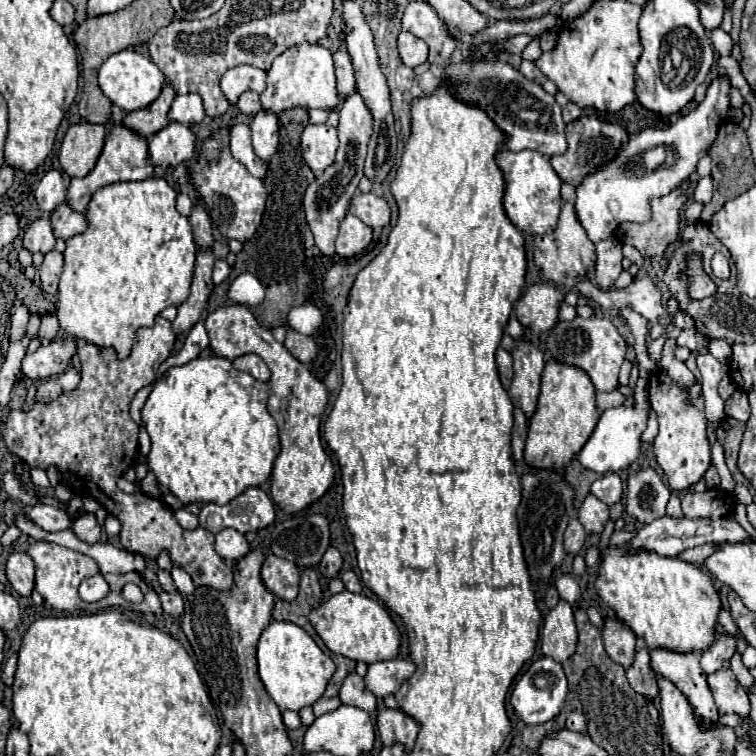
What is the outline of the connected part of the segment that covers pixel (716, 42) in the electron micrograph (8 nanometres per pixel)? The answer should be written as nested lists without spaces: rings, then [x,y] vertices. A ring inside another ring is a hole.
[[[723,29],[711,31],[711,43],[713,43],[717,55],[729,55],[731,53],[733,41],[731,41],[731,35],[727,35]]]

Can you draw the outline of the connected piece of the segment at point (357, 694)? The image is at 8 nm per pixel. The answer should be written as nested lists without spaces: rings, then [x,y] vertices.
[[[357,673],[347,675],[347,679],[345,679],[343,685],[341,685],[339,699],[341,699],[341,703],[345,703],[345,705],[353,705],[353,707],[359,707],[359,709],[369,711],[369,713],[375,711],[375,705],[377,705],[375,695],[365,687],[363,679],[361,679]]]

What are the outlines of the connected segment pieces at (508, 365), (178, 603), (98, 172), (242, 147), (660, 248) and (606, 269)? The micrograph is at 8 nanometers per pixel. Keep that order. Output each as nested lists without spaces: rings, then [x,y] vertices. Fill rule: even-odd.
[[[499,347],[497,353],[495,353],[495,361],[497,361],[501,383],[503,383],[505,389],[509,389],[511,387],[511,379],[513,379],[513,357],[511,357],[509,351]]]
[[[161,591],[159,599],[161,599],[163,611],[167,615],[175,615],[177,617],[177,615],[183,613],[183,597],[179,593],[165,593],[165,591]]]
[[[113,121],[109,125],[109,133],[105,137],[105,147],[97,159],[95,169],[83,179],[71,179],[71,185],[67,191],[67,199],[69,199],[71,209],[85,213],[95,191],[103,185],[117,183],[117,181],[143,181],[143,179],[153,177],[153,163],[147,155],[147,147],[149,147],[149,141],[145,137],[141,137],[137,131],[129,129],[127,125]]]
[[[237,123],[231,129],[231,153],[237,161],[241,161],[255,177],[263,179],[267,173],[267,163],[263,163],[251,147],[251,129],[243,123]]]
[[[683,183],[669,195],[661,199],[653,199],[651,201],[651,209],[653,209],[651,221],[645,225],[623,223],[617,229],[617,239],[621,243],[633,245],[647,259],[661,255],[679,237],[681,207],[691,197],[687,189],[689,189],[689,183]]]
[[[601,241],[595,245],[597,261],[595,261],[595,279],[601,289],[609,289],[621,273],[621,243],[615,241]]]

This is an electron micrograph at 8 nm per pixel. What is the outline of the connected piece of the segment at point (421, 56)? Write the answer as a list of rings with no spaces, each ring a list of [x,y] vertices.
[[[403,31],[399,35],[399,55],[407,67],[417,67],[427,61],[427,45],[413,33]]]

